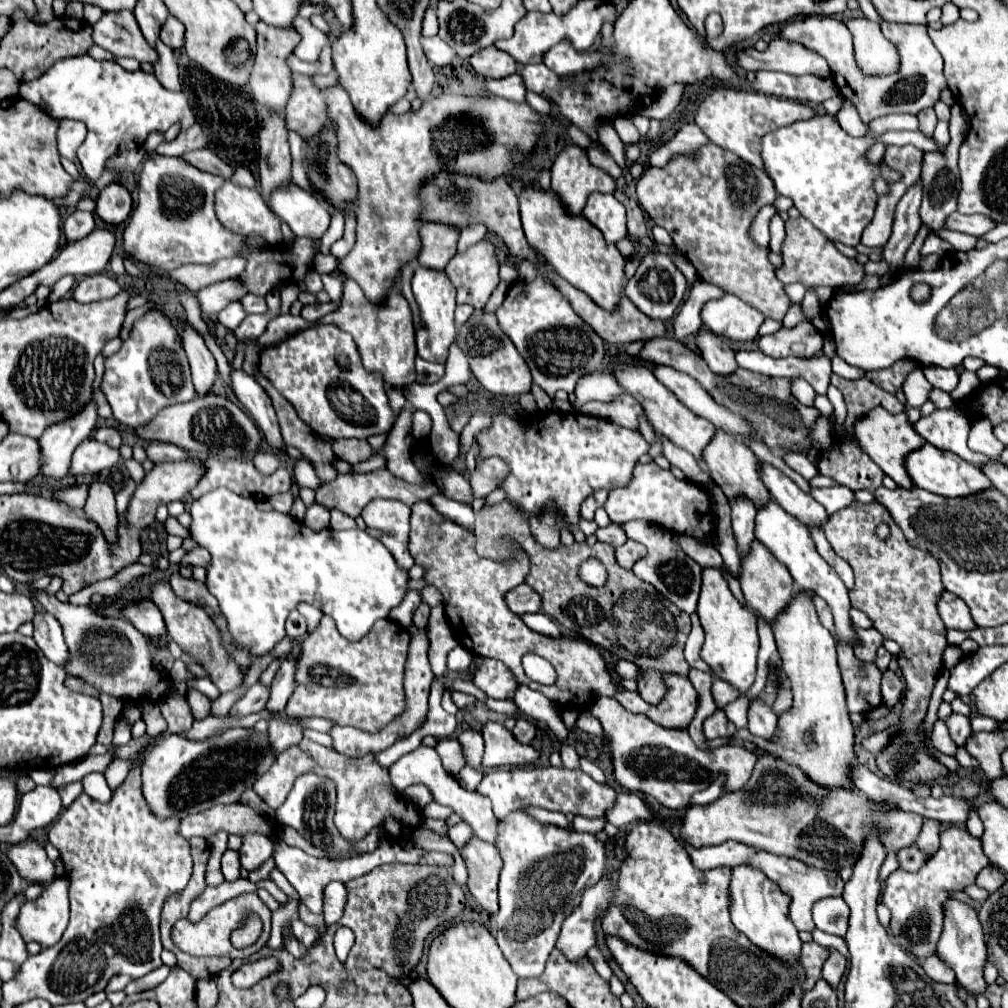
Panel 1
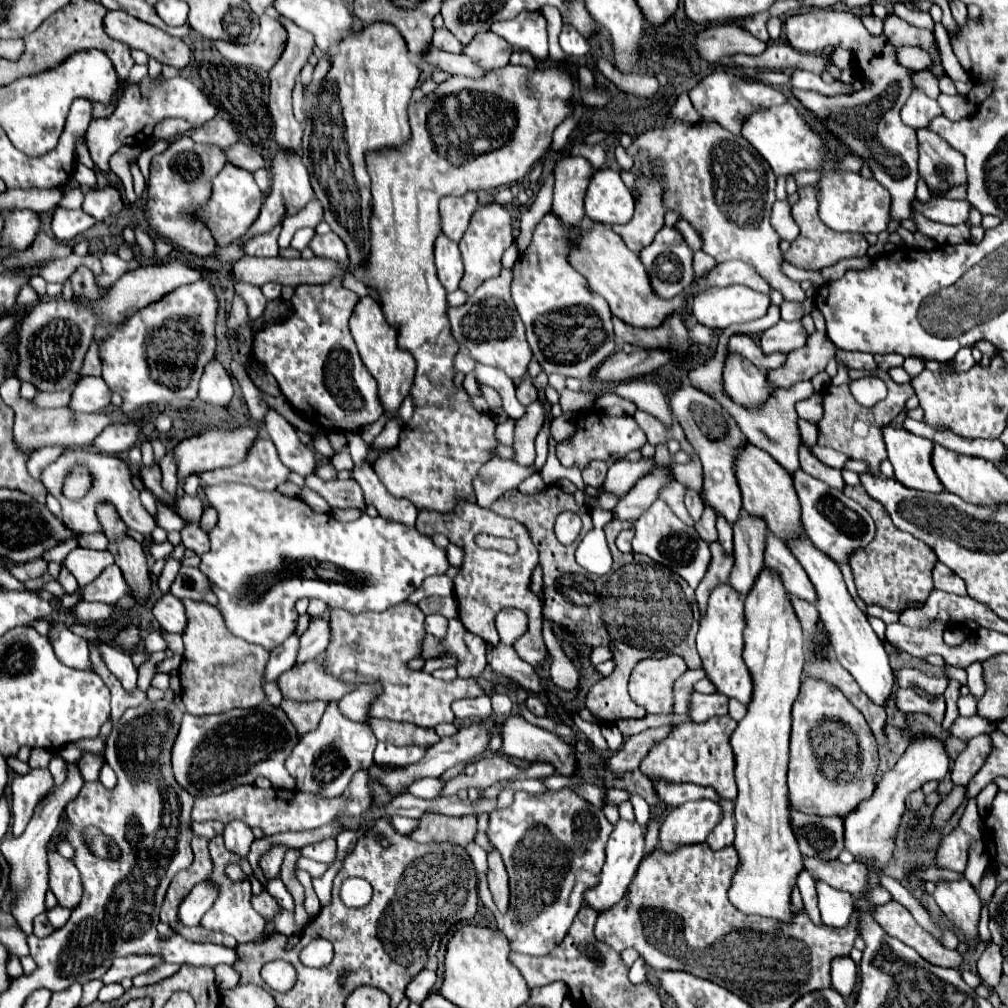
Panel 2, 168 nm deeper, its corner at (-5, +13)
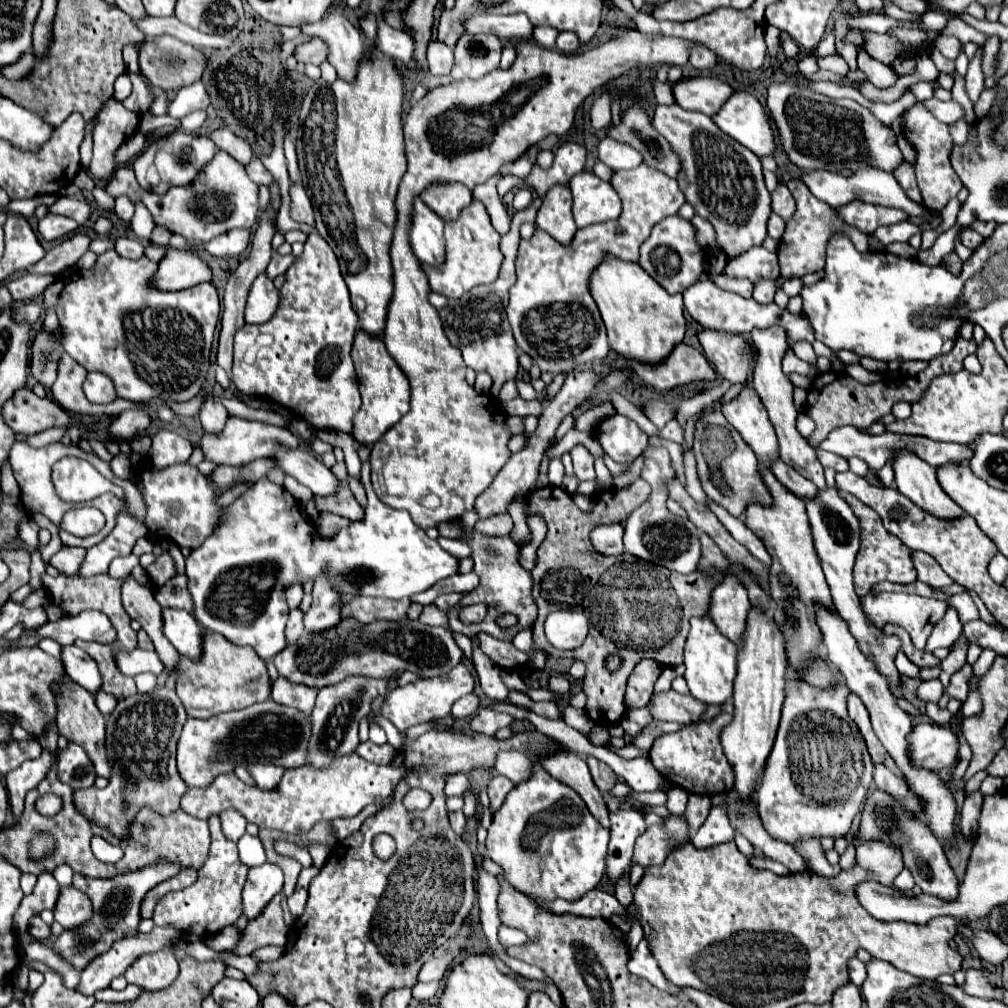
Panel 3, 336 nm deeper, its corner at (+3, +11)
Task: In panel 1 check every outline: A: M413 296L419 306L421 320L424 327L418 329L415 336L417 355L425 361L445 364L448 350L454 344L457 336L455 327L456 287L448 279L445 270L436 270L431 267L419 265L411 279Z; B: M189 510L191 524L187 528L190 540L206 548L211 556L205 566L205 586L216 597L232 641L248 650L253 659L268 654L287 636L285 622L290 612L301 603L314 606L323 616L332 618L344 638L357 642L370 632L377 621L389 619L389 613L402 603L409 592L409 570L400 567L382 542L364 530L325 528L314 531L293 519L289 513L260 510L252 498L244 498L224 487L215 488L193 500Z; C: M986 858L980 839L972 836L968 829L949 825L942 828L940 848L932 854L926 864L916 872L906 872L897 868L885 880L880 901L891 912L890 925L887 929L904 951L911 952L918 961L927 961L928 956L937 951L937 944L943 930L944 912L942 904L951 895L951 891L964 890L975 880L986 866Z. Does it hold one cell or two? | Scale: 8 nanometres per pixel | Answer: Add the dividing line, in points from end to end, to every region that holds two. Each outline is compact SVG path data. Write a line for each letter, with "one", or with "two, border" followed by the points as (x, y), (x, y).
A: one
B: one
C: one

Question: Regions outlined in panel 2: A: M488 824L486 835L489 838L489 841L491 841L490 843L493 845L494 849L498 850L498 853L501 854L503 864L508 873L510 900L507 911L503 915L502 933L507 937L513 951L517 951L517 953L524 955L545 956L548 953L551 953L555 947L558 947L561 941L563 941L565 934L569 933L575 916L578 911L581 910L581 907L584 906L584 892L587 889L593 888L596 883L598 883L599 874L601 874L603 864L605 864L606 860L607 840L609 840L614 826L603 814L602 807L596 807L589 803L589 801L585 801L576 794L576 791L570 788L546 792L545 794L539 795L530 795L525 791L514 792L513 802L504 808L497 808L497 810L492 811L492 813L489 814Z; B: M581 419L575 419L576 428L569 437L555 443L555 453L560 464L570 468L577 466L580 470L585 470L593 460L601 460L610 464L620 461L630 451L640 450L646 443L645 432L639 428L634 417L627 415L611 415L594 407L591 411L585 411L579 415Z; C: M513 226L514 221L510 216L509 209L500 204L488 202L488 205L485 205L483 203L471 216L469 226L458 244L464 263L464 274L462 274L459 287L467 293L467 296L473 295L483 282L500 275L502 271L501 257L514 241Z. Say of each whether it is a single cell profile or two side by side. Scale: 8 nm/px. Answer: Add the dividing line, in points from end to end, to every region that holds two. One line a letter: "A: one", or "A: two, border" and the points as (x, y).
A: one
B: one
C: one

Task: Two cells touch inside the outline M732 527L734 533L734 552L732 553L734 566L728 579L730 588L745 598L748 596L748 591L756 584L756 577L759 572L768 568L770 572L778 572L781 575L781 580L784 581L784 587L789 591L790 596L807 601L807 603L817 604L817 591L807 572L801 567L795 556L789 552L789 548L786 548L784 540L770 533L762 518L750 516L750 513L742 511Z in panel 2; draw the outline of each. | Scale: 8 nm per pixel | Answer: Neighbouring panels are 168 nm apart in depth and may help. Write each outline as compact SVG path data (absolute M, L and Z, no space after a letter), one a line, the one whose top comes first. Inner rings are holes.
M742 511L733 524L734 566L729 575L730 588L745 598L756 584L756 577L764 569L764 553L769 536L766 522L758 516Z
M770 532L764 553L764 568L781 575L781 580L784 581L784 587L789 591L790 596L817 604L817 591L807 572L789 552L789 548L786 548L784 540L773 536Z

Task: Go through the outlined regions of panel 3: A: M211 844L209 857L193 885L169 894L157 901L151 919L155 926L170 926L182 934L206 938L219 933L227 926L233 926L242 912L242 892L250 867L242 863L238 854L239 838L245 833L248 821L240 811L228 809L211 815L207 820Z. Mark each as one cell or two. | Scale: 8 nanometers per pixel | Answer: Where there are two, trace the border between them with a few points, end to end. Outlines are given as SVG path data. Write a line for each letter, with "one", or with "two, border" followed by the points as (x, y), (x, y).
A: two, border (219, 814), (218, 817), (223, 834), (231, 841), (237, 842)

